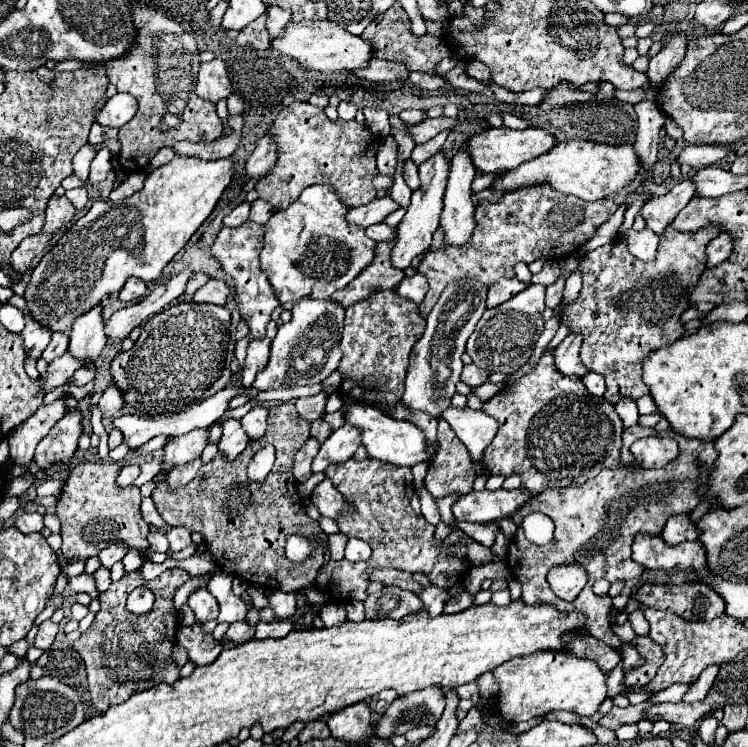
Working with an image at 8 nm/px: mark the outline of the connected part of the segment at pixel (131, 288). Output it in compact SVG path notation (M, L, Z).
M130 278L130 280L126 280L124 288L120 290L118 300L134 302L134 300L140 300L144 294L146 294L146 284L140 278Z

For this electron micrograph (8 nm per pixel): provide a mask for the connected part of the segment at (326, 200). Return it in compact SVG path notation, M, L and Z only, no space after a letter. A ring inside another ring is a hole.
M314 184L308 186L300 198L286 210L275 212L266 223L264 244L260 253L260 267L267 275L275 295L280 302L300 302L302 296L310 298L330 298L336 290L350 284L366 266L372 264L376 256L376 242L366 236L366 230L358 224L350 224L346 220L348 206L342 204L336 190L328 184Z

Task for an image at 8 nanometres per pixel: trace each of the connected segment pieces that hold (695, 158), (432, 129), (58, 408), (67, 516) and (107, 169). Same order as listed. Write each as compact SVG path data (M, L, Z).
M732 144L726 146L686 146L682 154L678 156L678 164L690 164L694 170L712 166L716 162L722 162L732 150Z
M434 118L434 120L424 120L416 126L408 126L406 130L412 134L416 144L424 144L428 140L432 140L438 132L454 128L460 124L460 118Z
M62 394L50 404L42 404L26 422L22 422L14 432L10 432L10 458L14 464L30 464L38 442L50 432L50 428L68 412L78 406L72 394Z
M84 462L70 470L62 486L60 500L56 502L56 516L62 522L62 554L68 560L86 560L90 556L98 556L106 542L126 542L138 552L150 548L146 544L148 524L144 522L140 510L140 490L136 486L120 488L116 484L120 470L122 466L112 462Z
M102 148L98 152L98 156L92 160L90 166L90 184L98 184L102 180L106 180L112 172L112 164L110 164L110 152L106 148Z

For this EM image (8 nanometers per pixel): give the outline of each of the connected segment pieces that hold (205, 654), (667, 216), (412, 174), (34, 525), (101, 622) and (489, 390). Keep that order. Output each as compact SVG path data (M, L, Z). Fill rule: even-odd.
M194 622L191 626L182 627L176 637L177 643L186 648L190 660L196 666L210 664L218 658L224 644L216 642L210 632L206 632L200 622Z
M680 180L672 186L672 190L666 196L656 196L644 208L640 214L646 220L646 226L654 230L656 234L662 234L662 230L674 220L674 216L694 198L696 186L692 180Z
M412 160L406 162L406 166L404 166L404 180L406 180L406 184L410 186L410 190L418 190L418 188L420 188L418 168L416 168L416 164L414 164Z
M22 512L16 516L14 520L14 526L22 532L22 534L32 534L32 532L42 532L44 528L44 522L42 522L42 516L38 512Z
M172 568L162 572L158 578L150 580L148 586L156 594L154 608L148 614L136 616L126 610L126 598L134 590L134 586L142 586L142 574L128 572L118 582L112 582L106 592L100 594L100 612L96 614L92 626L80 634L74 642L74 650L82 656L88 670L88 684L92 694L92 704L106 712L110 706L122 704L136 692L144 692L156 684L174 684L180 678L180 668L172 660L174 634L178 626L176 610L174 610L174 592L188 580L186 572L180 568ZM124 656L124 670L122 670Z
M486 382L486 384L482 384L482 388L476 388L474 390L474 394L480 398L480 400L490 400L494 394L498 394L500 392L500 384L492 384L492 382Z

